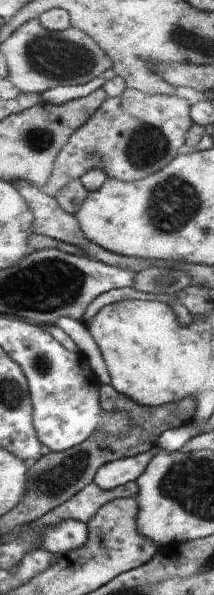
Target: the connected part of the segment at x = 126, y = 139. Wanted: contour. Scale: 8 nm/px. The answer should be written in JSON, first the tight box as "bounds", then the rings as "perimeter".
{"bounds":[41,88,191,198],"perimeter":[[[127,88],[119,97],[107,97],[97,111],[75,133],[69,136],[55,159],[53,175],[41,191],[56,198],[62,189],[74,179],[81,179],[89,170],[100,169],[111,178],[124,182],[145,179],[177,155],[177,149],[185,143],[190,127],[191,104],[179,96],[149,95]]]}

